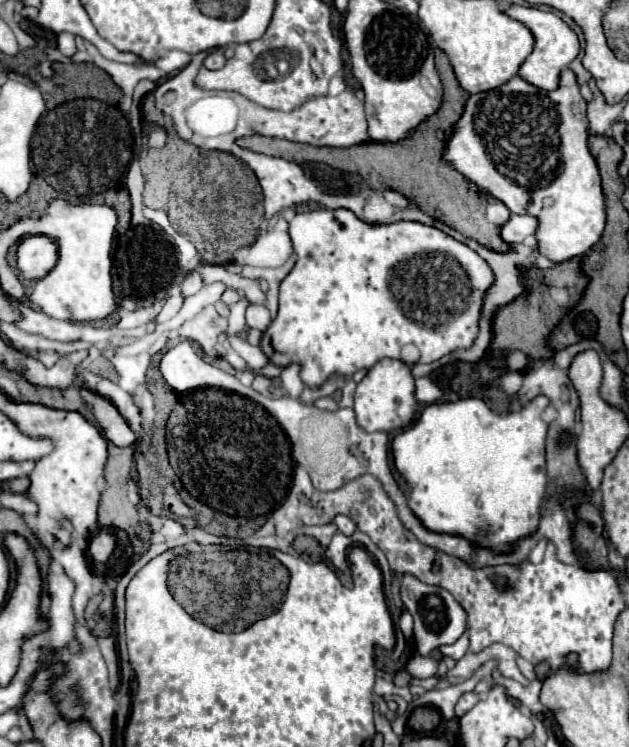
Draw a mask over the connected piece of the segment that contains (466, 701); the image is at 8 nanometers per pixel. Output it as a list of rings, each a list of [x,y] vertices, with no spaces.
[[[475,693],[463,695],[463,697],[457,701],[457,705],[455,705],[455,715],[457,715],[457,717],[463,717],[475,703],[477,703],[477,695],[475,695]]]

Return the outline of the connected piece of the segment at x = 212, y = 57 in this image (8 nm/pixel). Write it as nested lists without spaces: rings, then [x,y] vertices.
[[[213,51],[207,55],[205,63],[203,63],[207,69],[221,69],[225,65],[225,55],[219,53],[219,51]]]

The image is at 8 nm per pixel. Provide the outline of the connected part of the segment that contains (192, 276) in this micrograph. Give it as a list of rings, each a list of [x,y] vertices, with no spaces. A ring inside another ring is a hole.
[[[191,271],[183,281],[183,295],[195,295],[203,287],[203,279],[197,271]]]

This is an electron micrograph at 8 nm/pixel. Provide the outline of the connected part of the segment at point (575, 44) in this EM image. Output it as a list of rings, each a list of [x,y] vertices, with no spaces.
[[[509,5],[507,13],[525,23],[533,35],[535,35],[535,49],[533,53],[525,59],[525,63],[519,69],[519,75],[527,79],[531,85],[545,89],[545,91],[555,91],[559,87],[559,73],[569,67],[569,63],[579,55],[579,39],[575,31],[555,13],[551,11],[541,11],[537,7],[523,7],[523,5]]]

